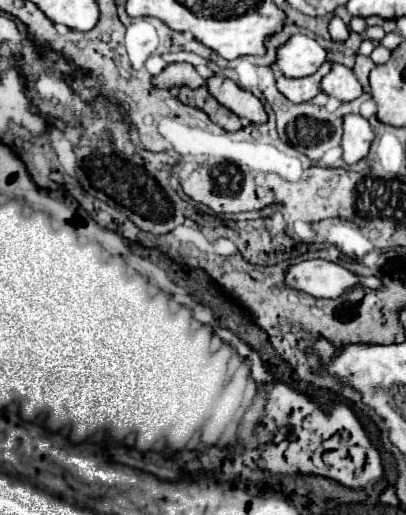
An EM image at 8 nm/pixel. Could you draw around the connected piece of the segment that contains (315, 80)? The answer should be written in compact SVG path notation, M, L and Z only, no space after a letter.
M331 61L323 63L323 67L307 77L301 79L289 79L289 77L279 77L277 79L277 89L291 101L291 103L305 103L311 101L319 91L321 91L321 79L331 71Z

